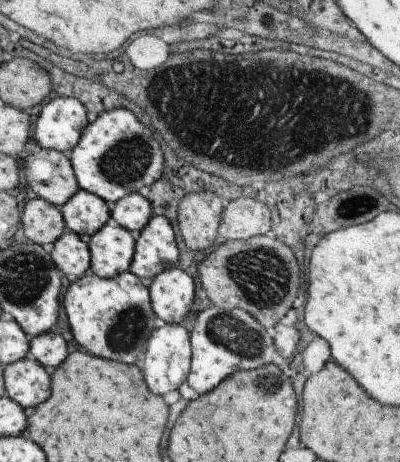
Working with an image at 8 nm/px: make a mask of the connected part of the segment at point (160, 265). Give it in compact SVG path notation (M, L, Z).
M153 215L135 237L135 253L130 271L144 283L150 284L169 267L175 268L174 264L179 261L179 248L165 216Z

